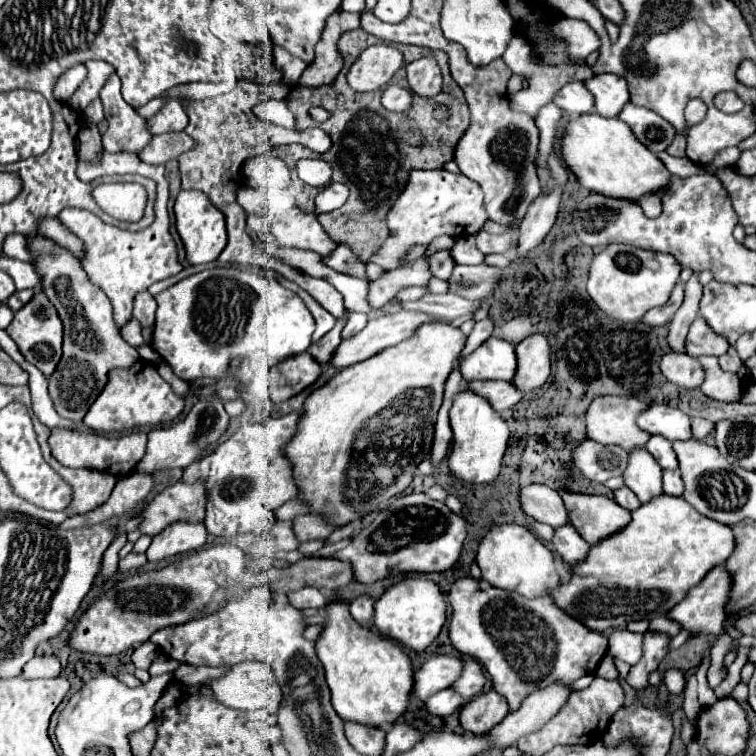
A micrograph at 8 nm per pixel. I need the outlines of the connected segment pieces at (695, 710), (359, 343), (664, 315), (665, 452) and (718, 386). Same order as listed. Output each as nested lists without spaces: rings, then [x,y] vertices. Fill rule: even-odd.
[[[689,677],[687,679],[685,692],[684,692],[683,710],[688,720],[690,721],[693,721],[697,718],[702,707],[698,702],[697,689],[698,689],[698,682],[696,680],[696,677]],[[691,678],[694,678],[694,679],[691,680]]]
[[[396,309],[392,313],[386,313],[386,315],[378,315],[378,317],[372,317],[368,321],[368,325],[352,339],[346,339],[340,343],[340,347],[336,349],[332,361],[328,363],[330,367],[338,367],[338,369],[344,369],[348,365],[354,365],[354,363],[360,363],[364,359],[370,359],[374,357],[376,353],[380,353],[382,349],[386,347],[392,347],[392,345],[398,345],[402,341],[406,341],[408,337],[412,337],[416,333],[416,329],[420,325],[426,325],[426,323],[448,323],[448,321],[442,321],[440,317],[426,317],[426,313],[410,313],[406,309]]]
[[[676,287],[676,291],[672,293],[670,303],[668,303],[668,305],[664,305],[664,307],[654,307],[654,309],[650,309],[650,311],[644,315],[644,319],[642,319],[642,321],[644,321],[648,327],[666,325],[666,323],[674,317],[676,309],[680,307],[680,303],[682,303],[682,295],[684,295],[682,287]]]
[[[654,435],[646,443],[646,451],[658,461],[658,465],[662,469],[678,469],[678,459],[676,459],[676,453],[672,449],[672,441],[666,441],[664,437]]]
[[[700,357],[702,367],[706,369],[706,381],[700,387],[700,391],[712,399],[724,401],[724,403],[738,403],[740,395],[740,379],[736,375],[726,375],[726,371],[720,369],[718,357]]]

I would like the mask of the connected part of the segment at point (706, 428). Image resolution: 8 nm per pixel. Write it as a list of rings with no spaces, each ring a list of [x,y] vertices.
[[[692,419],[692,431],[696,439],[704,439],[706,435],[710,435],[714,429],[714,423],[706,421],[706,419]]]

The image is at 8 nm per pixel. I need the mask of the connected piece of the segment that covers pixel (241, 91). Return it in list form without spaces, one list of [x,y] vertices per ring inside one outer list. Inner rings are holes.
[[[240,81],[236,91],[230,91],[226,95],[218,95],[212,99],[188,103],[188,119],[190,121],[184,129],[184,133],[188,133],[196,141],[196,147],[178,157],[182,189],[196,189],[196,191],[206,193],[208,199],[212,201],[212,205],[224,213],[226,227],[228,227],[228,245],[224,247],[224,251],[218,257],[222,263],[260,265],[264,269],[274,269],[280,275],[284,275],[286,279],[298,283],[306,293],[310,293],[328,313],[334,315],[334,319],[342,319],[344,317],[344,301],[342,301],[340,291],[334,285],[330,285],[324,279],[310,277],[310,275],[278,261],[276,257],[260,255],[258,251],[254,251],[254,239],[246,233],[246,211],[236,201],[236,189],[240,187],[240,181],[242,181],[242,177],[240,177],[242,163],[254,155],[268,153],[272,149],[272,141],[266,133],[268,123],[258,119],[252,111],[252,107],[262,103],[264,99],[268,99],[266,87],[250,83],[250,81]]]

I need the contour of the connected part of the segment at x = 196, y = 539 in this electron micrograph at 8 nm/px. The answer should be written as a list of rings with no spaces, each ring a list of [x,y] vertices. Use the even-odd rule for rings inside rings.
[[[176,523],[166,527],[160,535],[152,539],[146,557],[150,563],[160,563],[164,559],[200,549],[206,543],[206,539],[208,533],[202,523]]]

